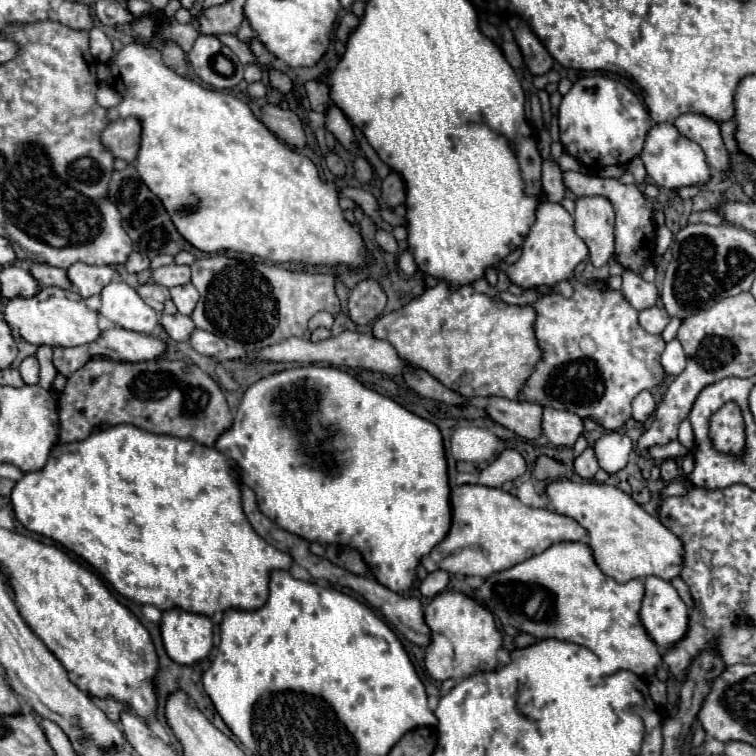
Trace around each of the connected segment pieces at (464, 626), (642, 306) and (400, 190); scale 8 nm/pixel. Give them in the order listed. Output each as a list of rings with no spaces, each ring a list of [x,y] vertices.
[[[446,590],[424,608],[424,616],[432,630],[432,644],[426,646],[426,670],[434,680],[464,680],[476,672],[488,672],[500,666],[498,650],[504,642],[502,634],[496,626],[494,614],[490,614],[490,610],[486,610],[476,598]]]
[[[626,270],[622,274],[622,292],[626,300],[636,308],[636,310],[646,310],[658,302],[658,290],[654,284],[644,282],[638,274],[632,270]]]
[[[390,172],[382,180],[382,198],[384,198],[384,202],[390,208],[396,208],[398,204],[404,204],[404,200],[406,200],[406,186],[404,186],[404,180],[396,172]]]

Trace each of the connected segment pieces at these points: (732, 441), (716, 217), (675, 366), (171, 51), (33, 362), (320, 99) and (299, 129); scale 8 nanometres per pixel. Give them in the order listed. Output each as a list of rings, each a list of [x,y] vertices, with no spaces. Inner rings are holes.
[[[726,402],[720,410],[710,416],[710,440],[712,446],[722,454],[732,454],[736,458],[744,456],[746,434],[744,418],[736,402]]]
[[[709,210],[696,212],[689,216],[688,223],[698,223],[698,222],[711,225],[728,224],[728,222],[726,222],[726,220],[722,218],[722,216]]]
[[[678,340],[668,342],[662,352],[662,368],[666,370],[666,374],[678,376],[684,370],[684,366],[686,366],[686,354],[682,344]]]
[[[166,42],[164,50],[162,50],[162,58],[164,58],[166,66],[170,66],[178,74],[186,76],[186,60],[184,60],[184,52],[180,46],[176,46],[174,42]]]
[[[34,356],[26,358],[20,364],[20,376],[26,384],[38,384],[38,360]]]
[[[306,82],[306,94],[314,112],[326,112],[328,108],[328,86],[324,82]]]
[[[264,104],[260,108],[260,122],[272,130],[280,140],[294,148],[304,148],[306,146],[306,134],[302,120],[298,118],[296,112],[284,110],[276,104]]]

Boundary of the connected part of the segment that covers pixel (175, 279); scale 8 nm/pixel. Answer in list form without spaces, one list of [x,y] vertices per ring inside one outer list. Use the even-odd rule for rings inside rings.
[[[178,264],[162,266],[158,270],[152,270],[152,278],[156,284],[162,284],[166,288],[182,286],[190,282],[190,266],[178,266]]]

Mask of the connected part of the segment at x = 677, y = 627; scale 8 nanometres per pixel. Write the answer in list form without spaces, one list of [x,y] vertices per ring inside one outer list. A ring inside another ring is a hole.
[[[662,578],[644,580],[646,594],[642,600],[640,618],[646,626],[650,638],[662,648],[668,650],[674,642],[682,640],[688,626],[688,608],[674,590],[674,586]]]

